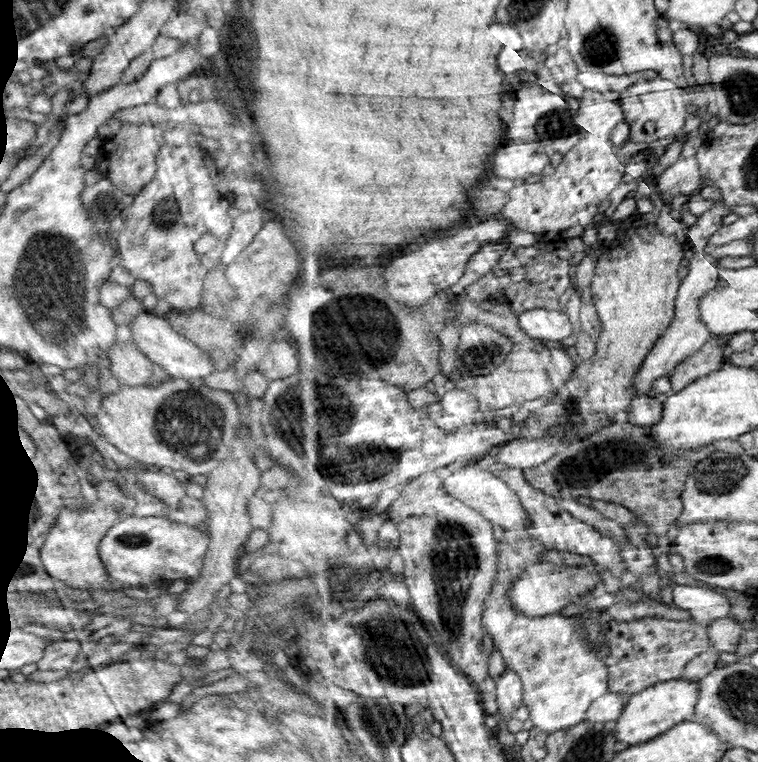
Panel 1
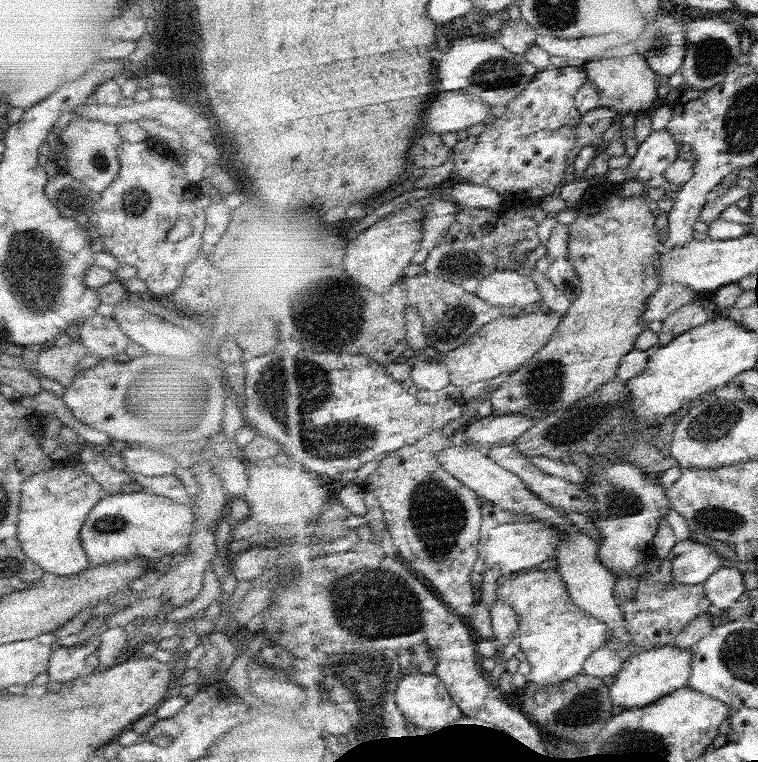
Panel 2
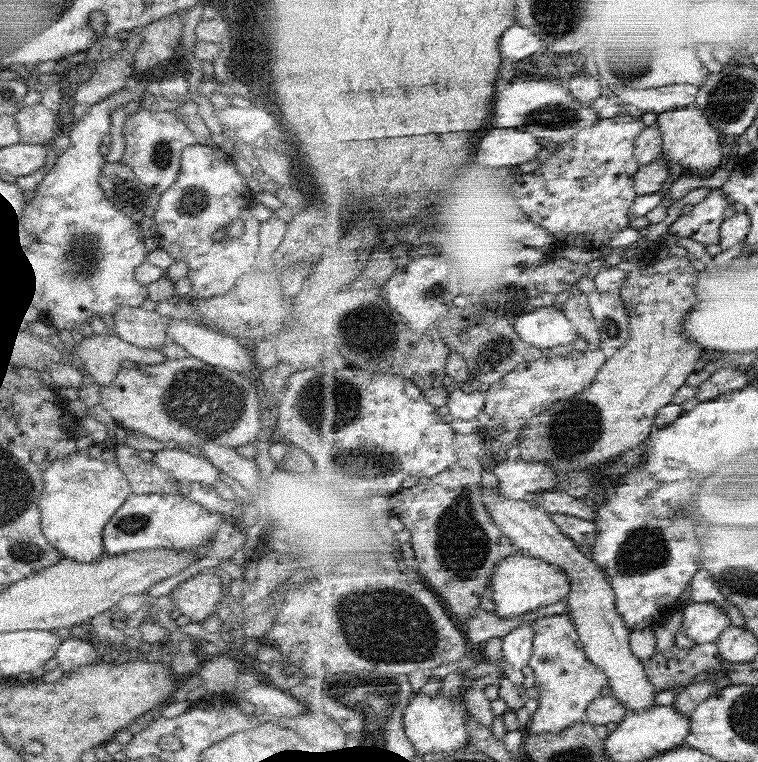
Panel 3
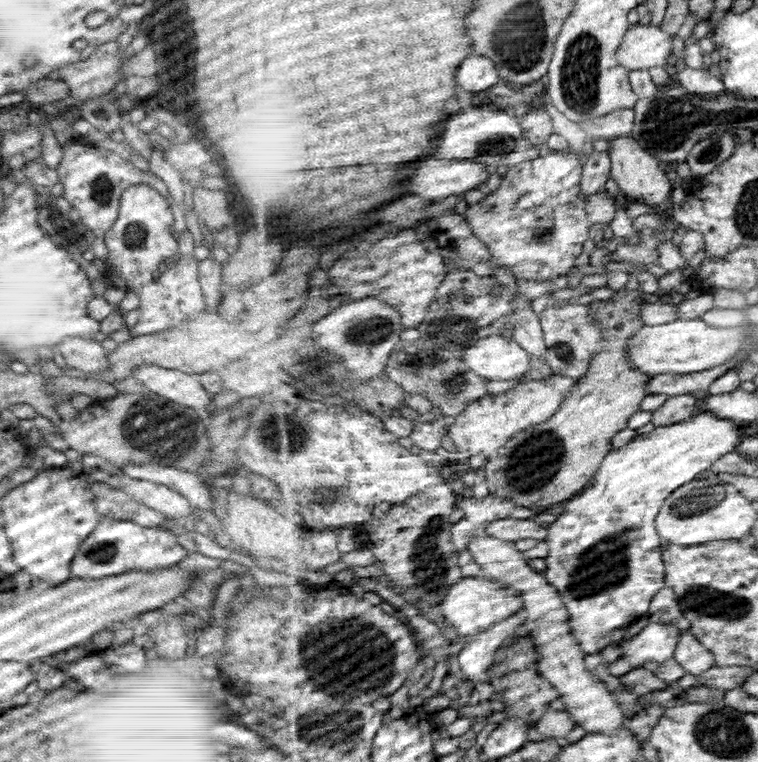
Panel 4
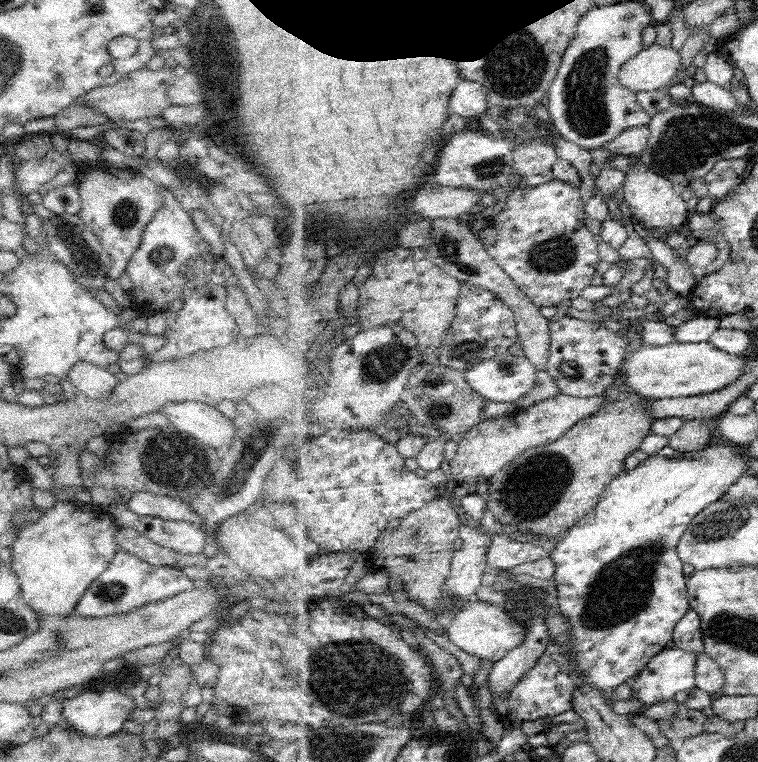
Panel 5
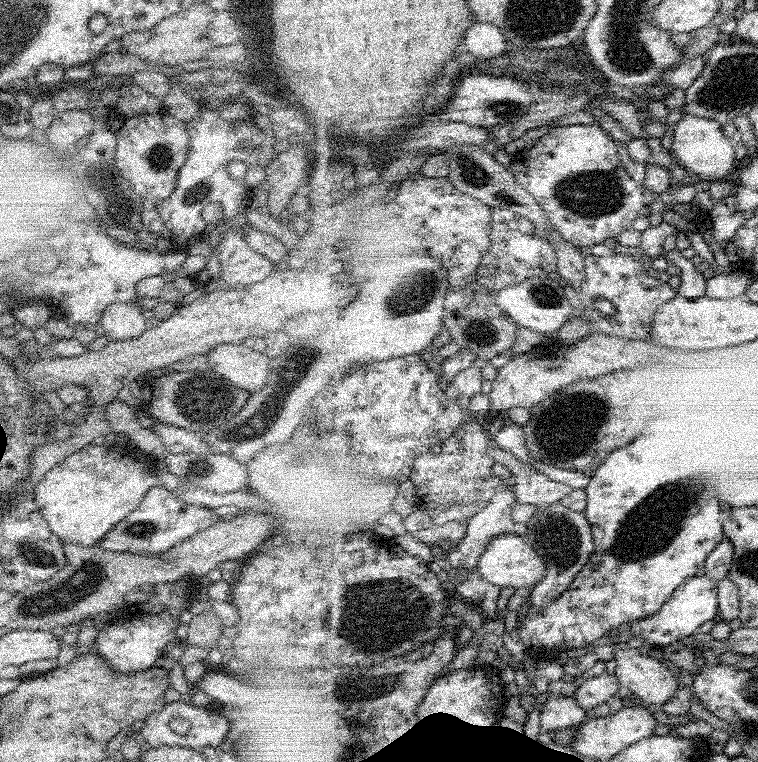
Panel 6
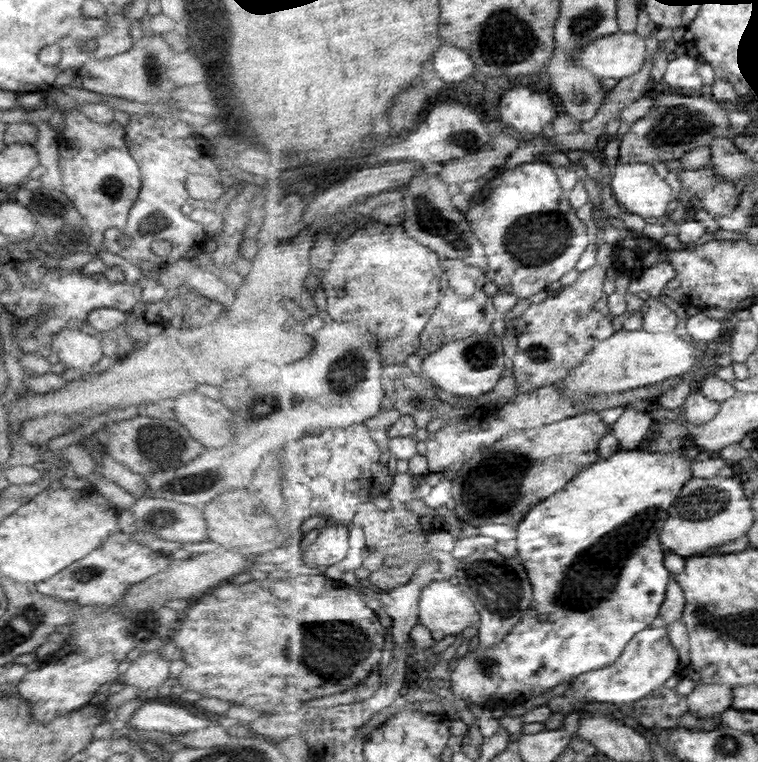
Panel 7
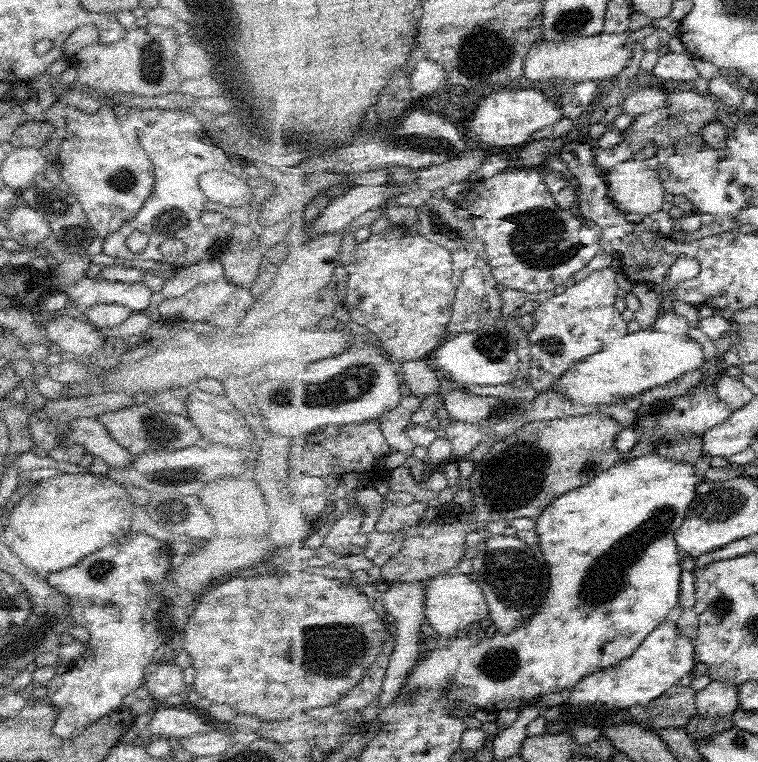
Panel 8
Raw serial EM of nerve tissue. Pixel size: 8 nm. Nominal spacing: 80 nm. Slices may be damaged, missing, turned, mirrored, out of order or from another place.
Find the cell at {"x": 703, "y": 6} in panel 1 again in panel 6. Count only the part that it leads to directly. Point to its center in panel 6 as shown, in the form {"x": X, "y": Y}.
{"x": 693, "y": 9}

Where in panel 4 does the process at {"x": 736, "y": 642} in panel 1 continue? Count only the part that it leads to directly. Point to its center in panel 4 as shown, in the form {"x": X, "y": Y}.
{"x": 695, "y": 656}

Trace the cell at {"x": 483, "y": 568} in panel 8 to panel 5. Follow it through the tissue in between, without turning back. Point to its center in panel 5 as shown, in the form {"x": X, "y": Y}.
{"x": 528, "y": 605}

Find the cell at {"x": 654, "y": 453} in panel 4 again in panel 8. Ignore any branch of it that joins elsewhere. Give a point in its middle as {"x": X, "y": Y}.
{"x": 612, "y": 548}

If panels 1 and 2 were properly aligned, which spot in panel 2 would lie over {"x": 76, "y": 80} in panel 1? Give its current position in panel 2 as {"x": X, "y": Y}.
{"x": 10, "y": 90}

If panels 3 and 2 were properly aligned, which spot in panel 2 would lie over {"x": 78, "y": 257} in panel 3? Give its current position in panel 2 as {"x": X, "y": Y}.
{"x": 28, "y": 266}

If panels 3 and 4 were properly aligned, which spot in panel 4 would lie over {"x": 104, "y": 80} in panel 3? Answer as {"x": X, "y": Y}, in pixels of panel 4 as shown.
{"x": 39, "y": 121}

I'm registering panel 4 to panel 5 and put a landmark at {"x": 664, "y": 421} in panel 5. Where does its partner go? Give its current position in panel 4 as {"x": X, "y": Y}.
{"x": 649, "y": 400}

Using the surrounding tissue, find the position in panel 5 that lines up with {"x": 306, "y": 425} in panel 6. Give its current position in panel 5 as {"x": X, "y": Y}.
{"x": 269, "y": 492}

